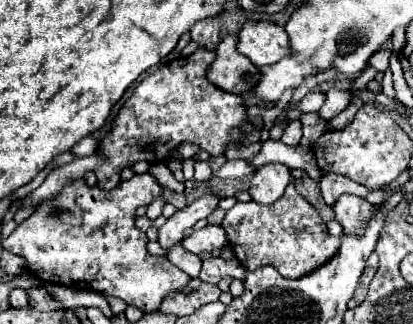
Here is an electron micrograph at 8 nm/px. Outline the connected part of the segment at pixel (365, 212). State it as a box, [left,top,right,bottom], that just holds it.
[335,194,377,236]

